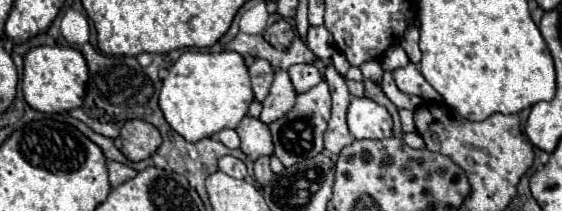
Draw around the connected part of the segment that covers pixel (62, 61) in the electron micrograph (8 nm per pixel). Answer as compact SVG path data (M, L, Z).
M36 47L24 57L24 77L22 91L26 103L42 113L64 113L82 105L84 87L88 81L88 67L82 57L72 47Z

